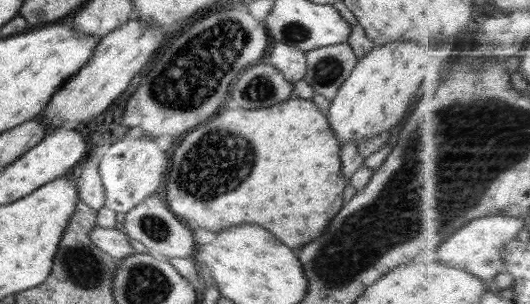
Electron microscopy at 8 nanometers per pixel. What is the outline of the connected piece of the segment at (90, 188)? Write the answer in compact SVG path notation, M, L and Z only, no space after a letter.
M97 154L93 157L89 157L87 163L83 163L83 165L76 168L76 173L79 173L79 175L77 175L76 183L78 184L76 188L78 189L80 200L84 201L89 207L99 211L104 206L105 190L97 167L98 160L94 158L95 156L97 156Z

